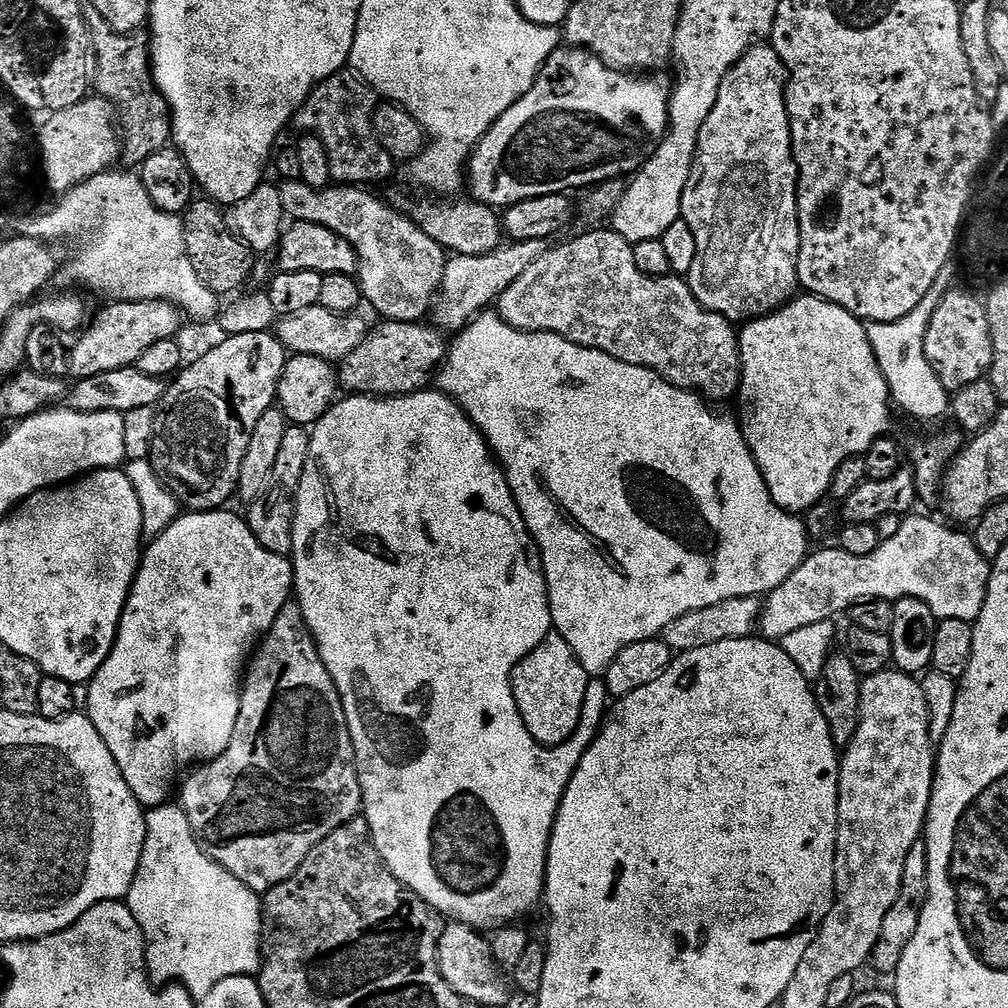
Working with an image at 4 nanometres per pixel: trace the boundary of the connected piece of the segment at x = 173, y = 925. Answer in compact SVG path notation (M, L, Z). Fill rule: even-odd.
M169 802L160 805L159 808L151 809L145 815L144 821L146 822L146 842L142 850L138 874L134 874L134 882L128 891L126 903L129 910L134 914L134 918L144 935L146 967L153 985L161 986L160 984L166 983L167 980L181 980L188 987L185 988L187 995L199 1002L206 998L206 994L210 994L210 990L214 990L214 986L218 986L218 982L222 982L226 978L234 978L235 976L255 977L259 973L262 963L262 941L264 939L264 909L262 907L261 897L257 893L251 892L242 882L238 882L238 878L234 878L234 874L227 872L221 864L215 864L204 853L204 849L200 847L200 841L192 833L190 818L179 803Z

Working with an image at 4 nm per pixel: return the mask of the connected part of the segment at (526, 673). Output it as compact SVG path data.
M551 632L512 671L512 693L531 737L540 745L554 748L567 742L580 724L585 698L592 680L578 662L566 638Z

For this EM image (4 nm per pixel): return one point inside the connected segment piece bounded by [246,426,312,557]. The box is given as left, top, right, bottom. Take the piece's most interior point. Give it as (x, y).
(271, 519)

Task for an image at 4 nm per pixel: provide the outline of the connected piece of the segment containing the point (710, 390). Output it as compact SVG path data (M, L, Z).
M611 230L584 232L581 236L576 236L573 240L558 245L557 248L549 247L545 250L538 258L538 262L534 262L534 266L526 269L526 274L522 274L522 278L518 278L518 282L514 282L514 286L510 286L510 290L502 293L498 301L498 315L520 332L553 332L578 346L597 348L622 362L630 362L630 366L642 366L654 370L666 382L684 388L687 392L699 392L709 401L728 400L731 396L733 399L740 390L740 337L737 325L733 321L727 320L722 314L711 312L701 306L694 298L687 279L676 274L667 276L642 274L642 270L638 270L638 266L634 266L632 245L626 242L626 238L622 238L618 233Z

